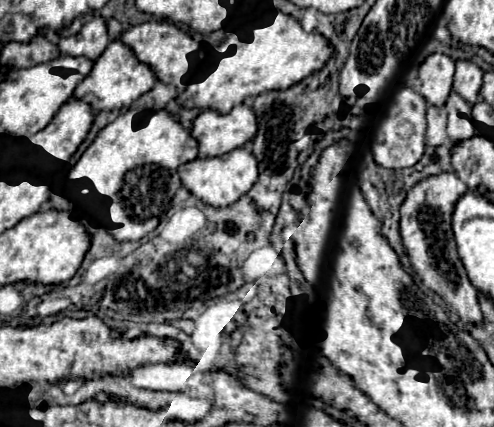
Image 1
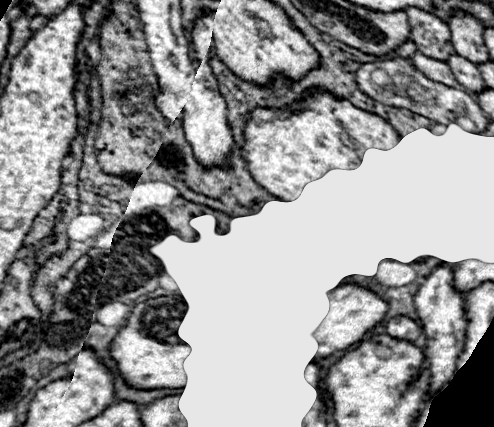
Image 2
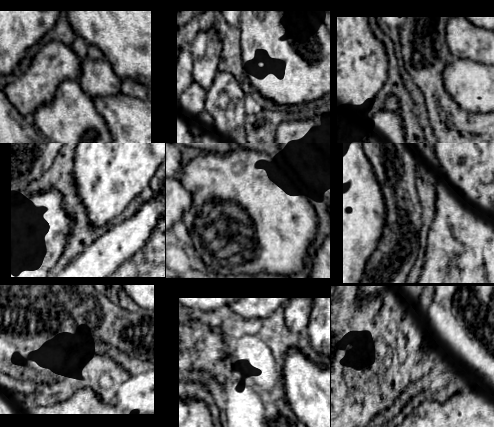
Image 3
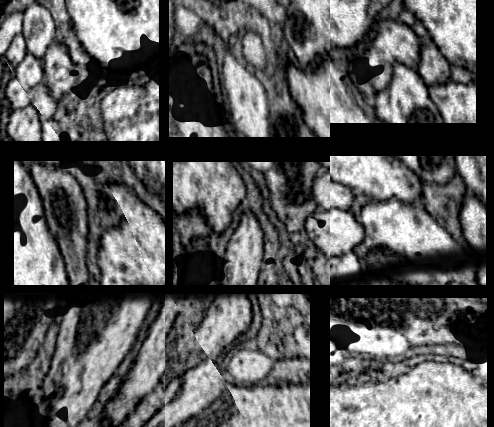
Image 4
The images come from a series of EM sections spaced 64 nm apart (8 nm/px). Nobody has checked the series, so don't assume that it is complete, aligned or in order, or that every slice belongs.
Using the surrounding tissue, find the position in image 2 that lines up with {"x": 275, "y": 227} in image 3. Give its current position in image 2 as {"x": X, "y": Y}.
{"x": 143, "y": 358}

